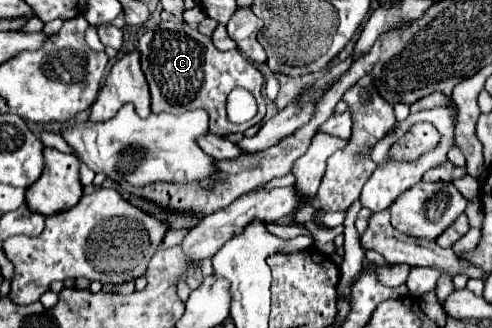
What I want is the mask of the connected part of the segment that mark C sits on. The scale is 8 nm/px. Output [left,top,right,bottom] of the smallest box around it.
[139,20,265,136]

